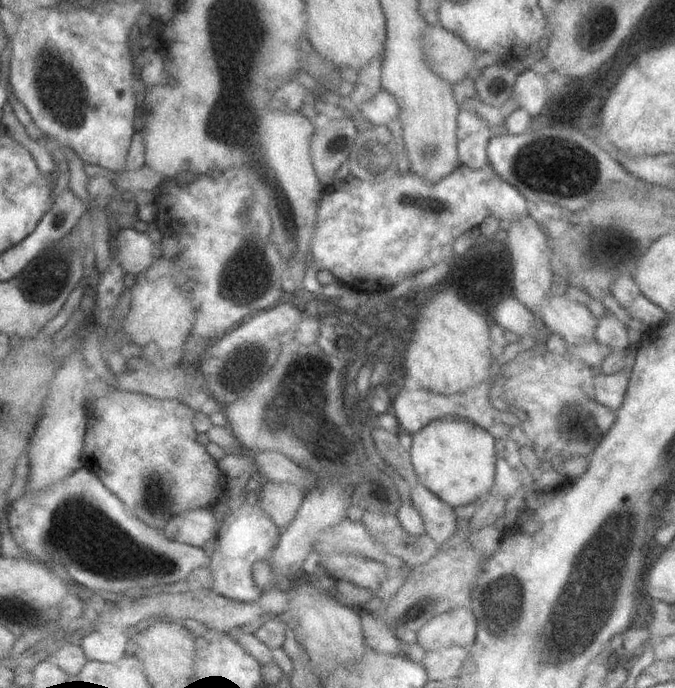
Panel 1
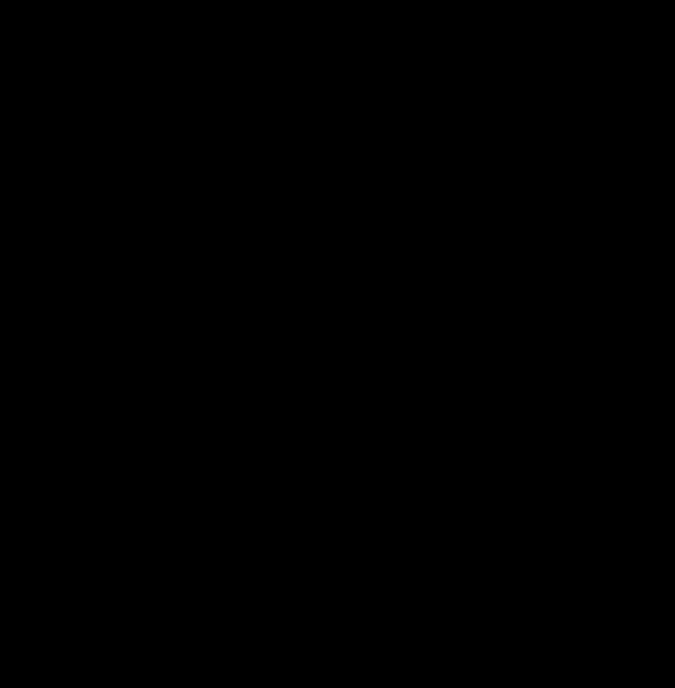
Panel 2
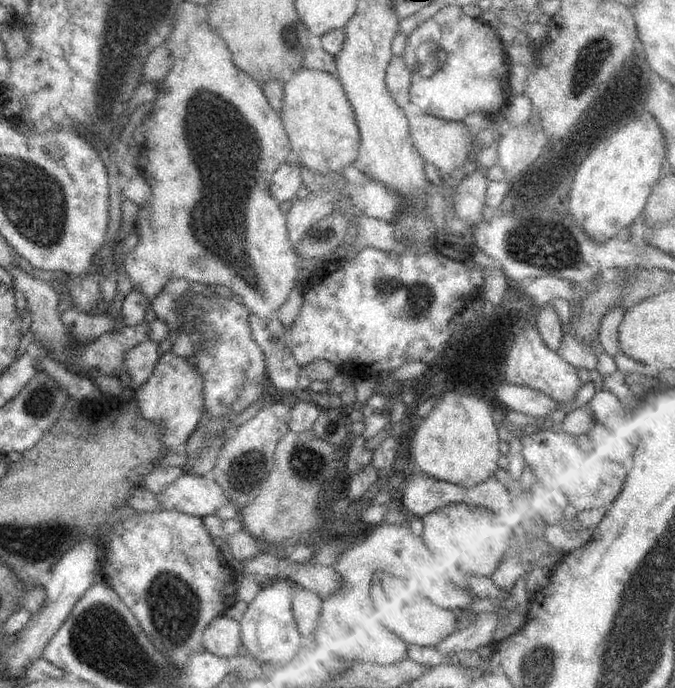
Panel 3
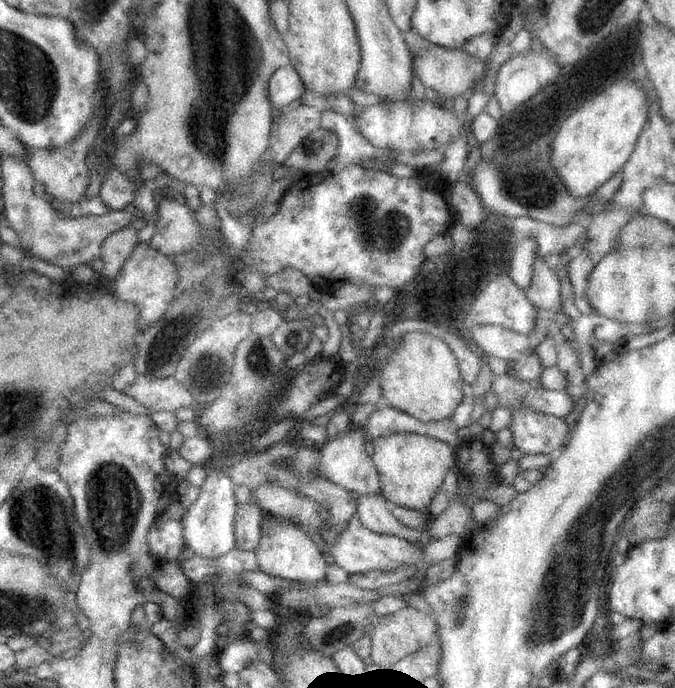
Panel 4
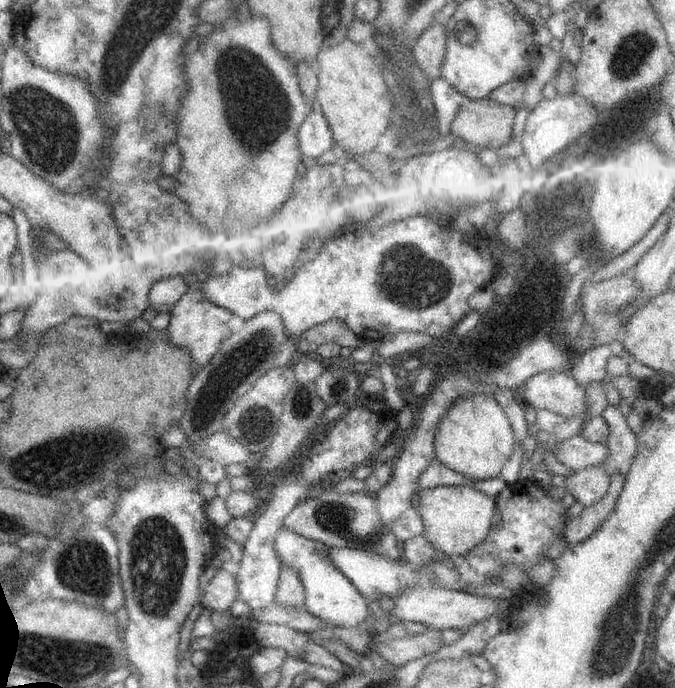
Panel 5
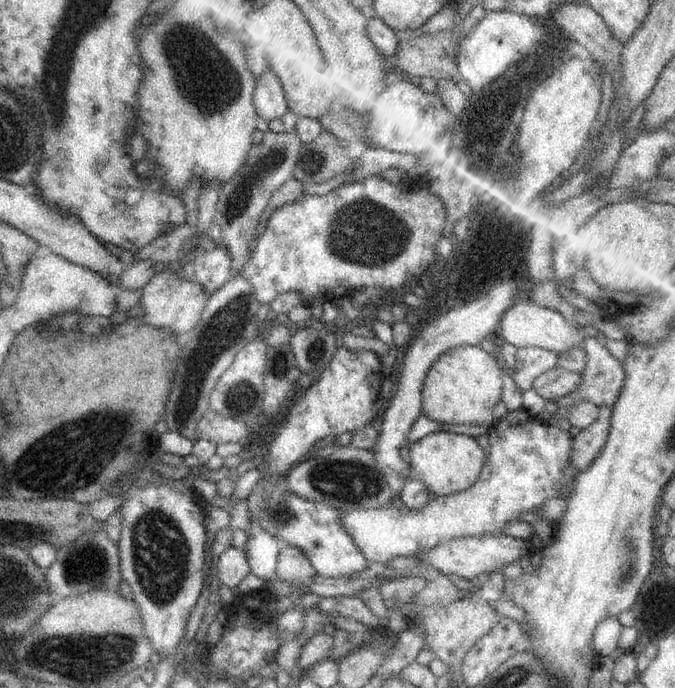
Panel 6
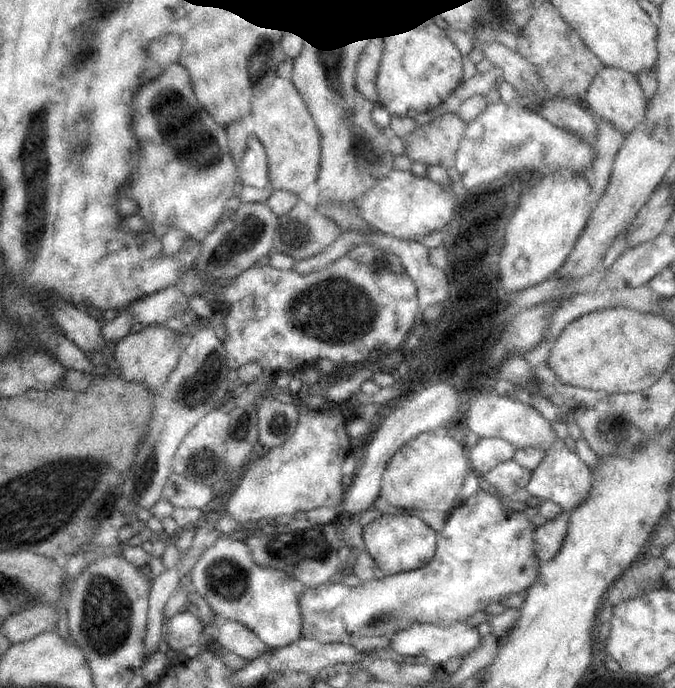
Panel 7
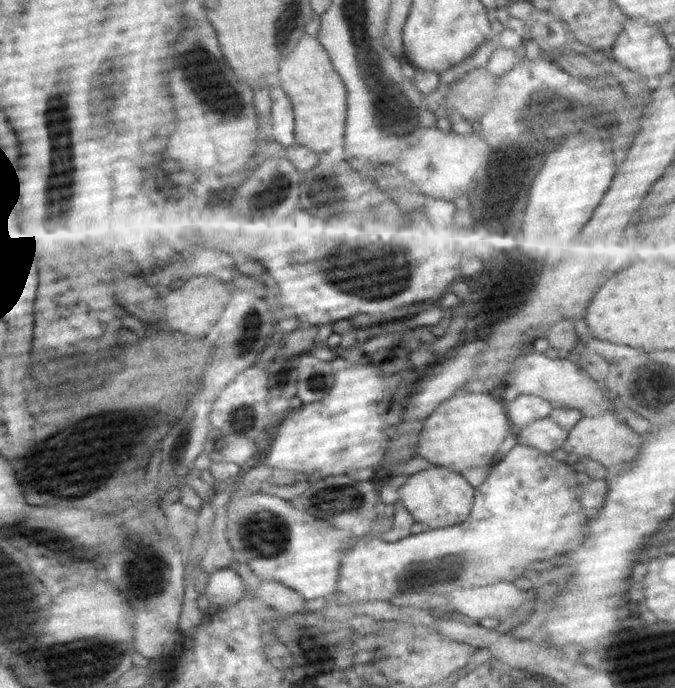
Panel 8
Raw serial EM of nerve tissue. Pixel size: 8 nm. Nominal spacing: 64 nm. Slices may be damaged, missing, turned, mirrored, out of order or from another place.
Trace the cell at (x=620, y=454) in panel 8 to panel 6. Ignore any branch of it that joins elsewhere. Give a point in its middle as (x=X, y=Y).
(x=601, y=380)

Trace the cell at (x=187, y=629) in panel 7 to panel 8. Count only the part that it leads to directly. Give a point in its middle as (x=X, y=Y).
(x=226, y=588)

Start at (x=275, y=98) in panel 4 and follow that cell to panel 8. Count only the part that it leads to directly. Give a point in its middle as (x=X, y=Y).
(x=283, y=114)

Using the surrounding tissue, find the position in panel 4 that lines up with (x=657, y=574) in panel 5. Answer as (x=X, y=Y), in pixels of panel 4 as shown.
(x=612, y=525)

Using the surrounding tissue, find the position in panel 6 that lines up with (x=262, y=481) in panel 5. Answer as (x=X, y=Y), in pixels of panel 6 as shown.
(x=250, y=454)

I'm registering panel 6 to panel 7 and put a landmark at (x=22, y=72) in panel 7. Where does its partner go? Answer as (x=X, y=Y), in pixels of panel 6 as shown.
(x=35, y=20)

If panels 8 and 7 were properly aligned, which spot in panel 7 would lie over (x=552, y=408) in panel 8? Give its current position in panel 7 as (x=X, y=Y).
(x=513, y=451)

